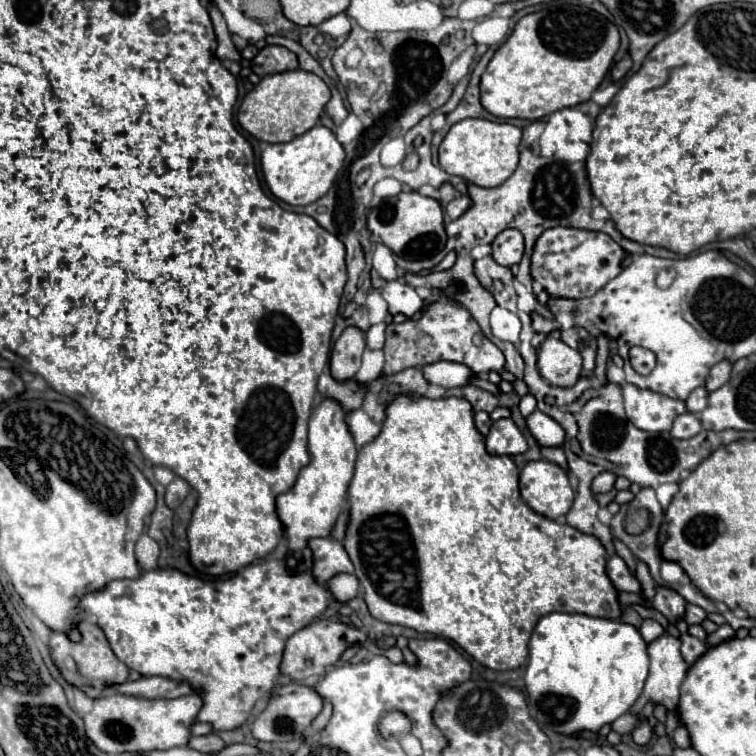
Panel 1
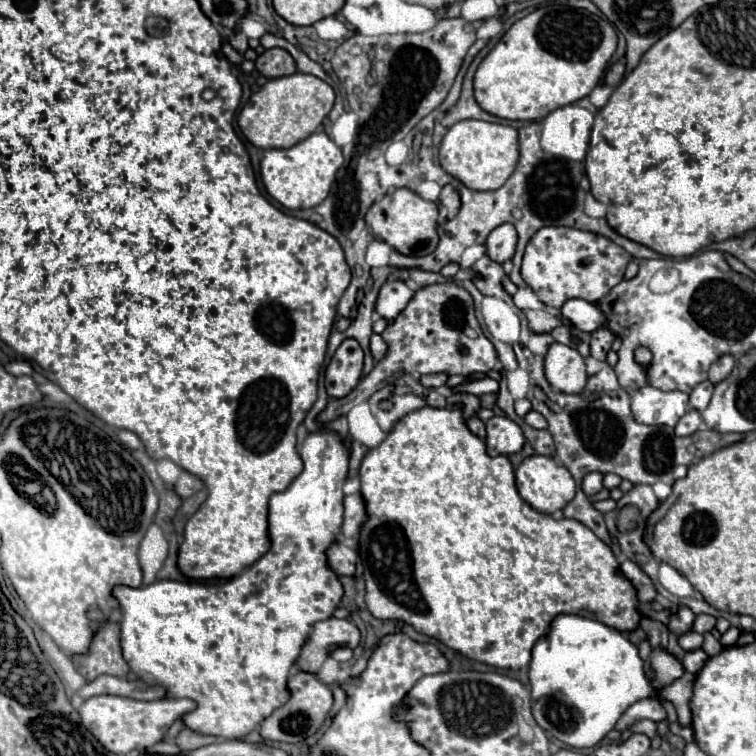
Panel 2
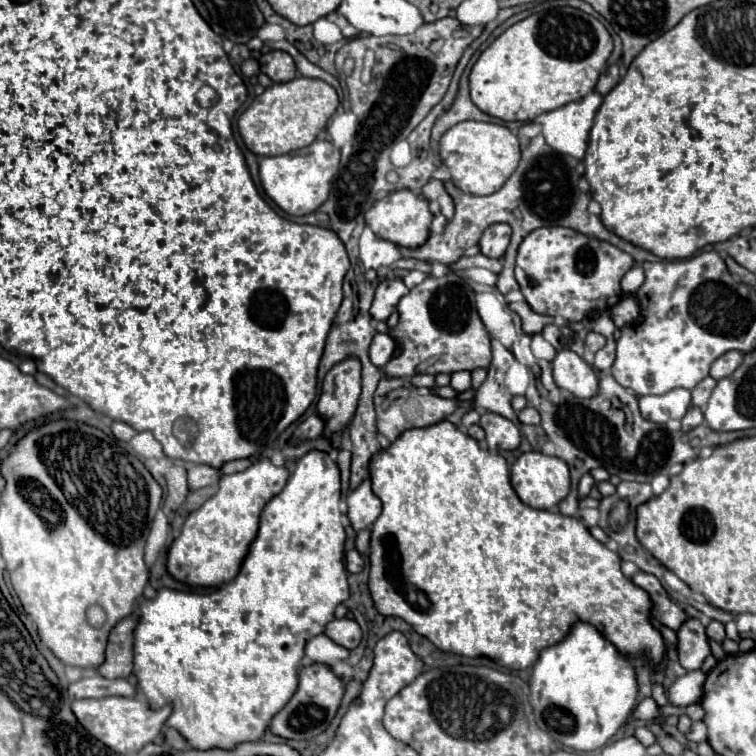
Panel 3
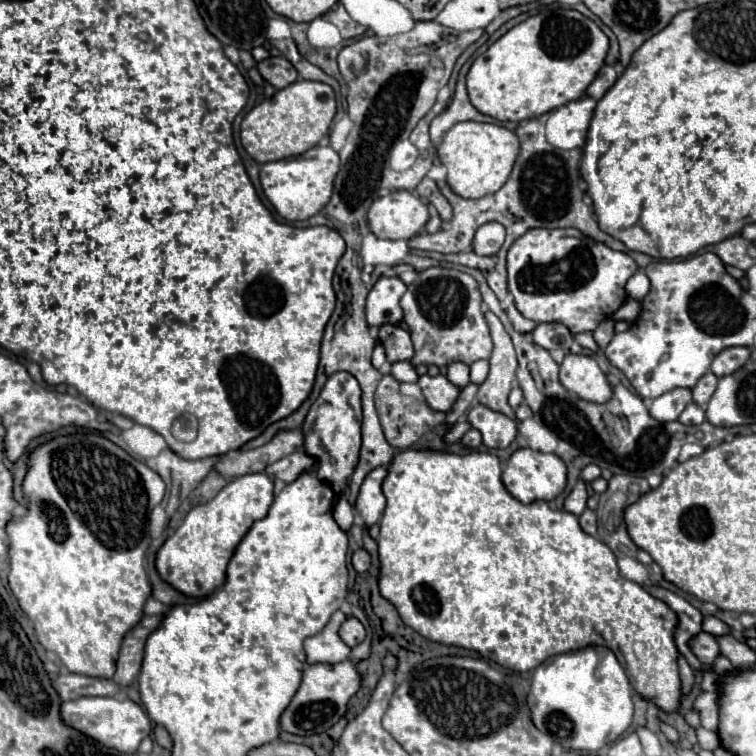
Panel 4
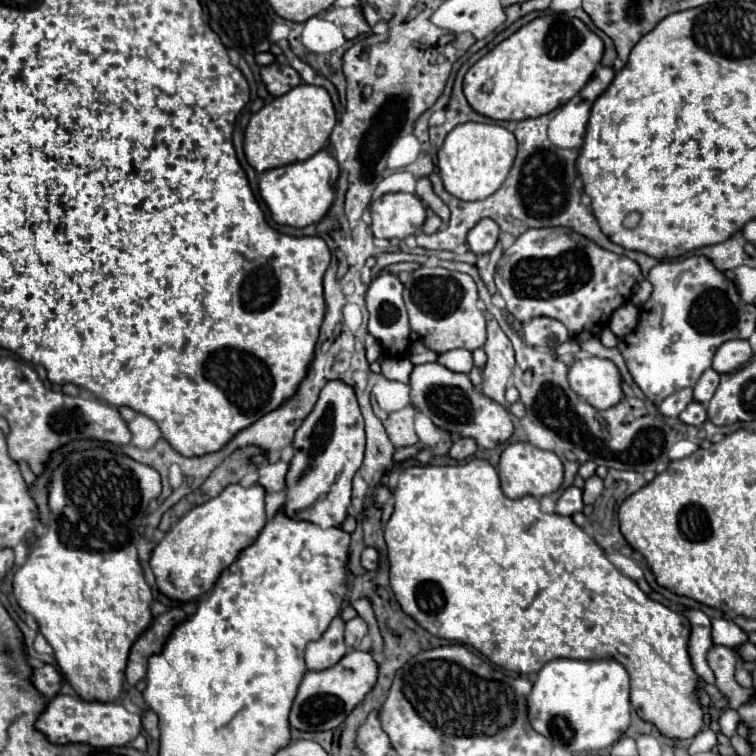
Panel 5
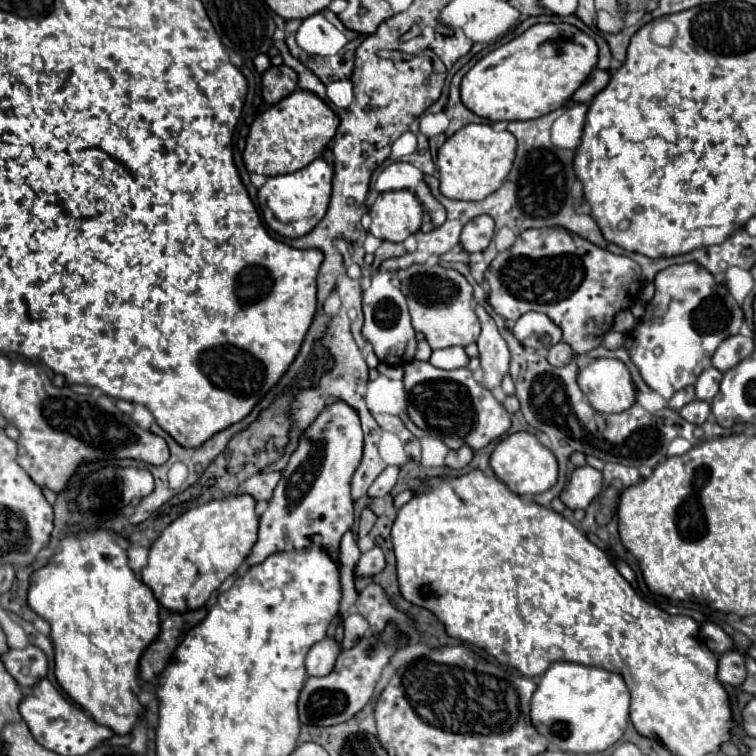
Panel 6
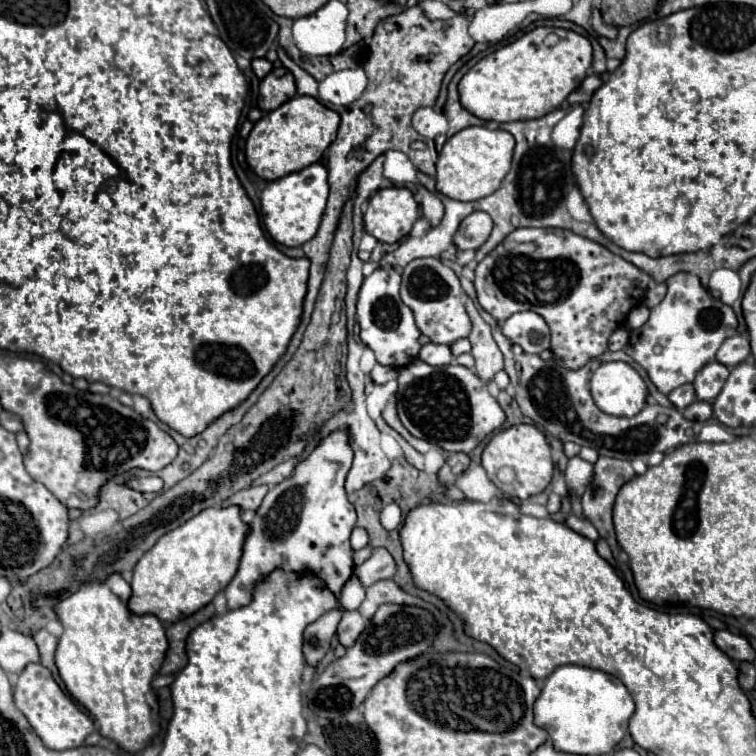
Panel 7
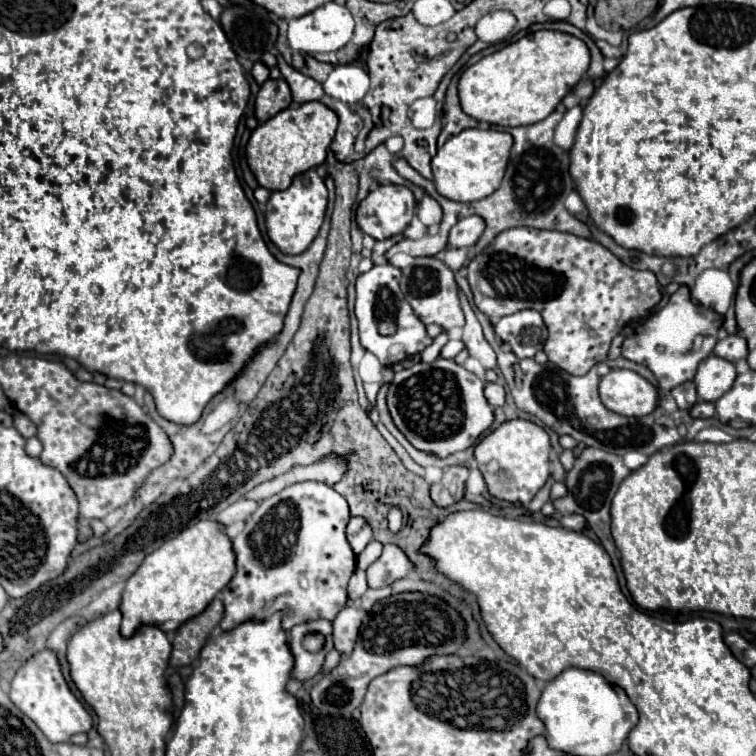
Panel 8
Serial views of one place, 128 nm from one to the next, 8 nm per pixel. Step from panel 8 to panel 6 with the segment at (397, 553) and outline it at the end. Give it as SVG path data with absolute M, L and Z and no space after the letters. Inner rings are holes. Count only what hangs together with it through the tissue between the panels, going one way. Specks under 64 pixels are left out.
M374 546L372 550L364 552L354 568L354 576L356 578L370 578L370 576L376 576L380 574L382 570L386 568L386 560L384 560L384 552Z

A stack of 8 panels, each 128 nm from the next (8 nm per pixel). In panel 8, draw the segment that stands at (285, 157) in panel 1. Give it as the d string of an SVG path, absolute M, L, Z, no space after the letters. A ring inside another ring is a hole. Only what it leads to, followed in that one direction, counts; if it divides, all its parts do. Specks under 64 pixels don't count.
M308 170L304 174L298 174L292 180L292 186L288 190L272 192L268 206L266 206L266 226L268 226L268 238L278 246L282 254L296 256L304 252L312 240L316 238L320 224L324 220L328 202L328 192L324 186L324 180L316 174L316 170Z

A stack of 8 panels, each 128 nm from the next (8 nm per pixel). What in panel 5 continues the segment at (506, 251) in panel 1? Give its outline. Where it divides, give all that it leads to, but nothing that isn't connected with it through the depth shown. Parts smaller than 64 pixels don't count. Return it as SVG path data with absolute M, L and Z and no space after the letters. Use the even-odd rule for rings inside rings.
M484 218L468 232L466 242L474 254L488 254L498 242L498 234L500 234L498 224L490 218Z

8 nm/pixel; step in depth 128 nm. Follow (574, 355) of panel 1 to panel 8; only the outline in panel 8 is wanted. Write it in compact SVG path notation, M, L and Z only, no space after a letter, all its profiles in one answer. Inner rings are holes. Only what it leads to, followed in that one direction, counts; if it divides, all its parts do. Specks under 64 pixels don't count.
M610 370L600 380L600 398L604 406L622 416L646 416L658 406L658 390L632 370Z

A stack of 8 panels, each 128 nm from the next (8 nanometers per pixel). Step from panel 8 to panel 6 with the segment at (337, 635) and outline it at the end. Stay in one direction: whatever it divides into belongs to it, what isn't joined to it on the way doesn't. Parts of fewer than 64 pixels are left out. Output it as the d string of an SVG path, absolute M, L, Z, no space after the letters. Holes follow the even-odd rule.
M350 614L344 618L344 648L352 648L366 632L368 632L368 622L360 614Z

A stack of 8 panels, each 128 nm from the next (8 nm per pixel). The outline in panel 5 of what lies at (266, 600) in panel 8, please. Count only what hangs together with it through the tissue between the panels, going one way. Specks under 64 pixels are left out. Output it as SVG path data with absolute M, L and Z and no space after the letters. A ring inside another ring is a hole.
M332 380L322 392L310 416L296 430L294 458L286 474L286 500L280 512L292 520L312 520L322 528L342 528L348 508L352 478L364 458L364 420L354 390L344 382Z

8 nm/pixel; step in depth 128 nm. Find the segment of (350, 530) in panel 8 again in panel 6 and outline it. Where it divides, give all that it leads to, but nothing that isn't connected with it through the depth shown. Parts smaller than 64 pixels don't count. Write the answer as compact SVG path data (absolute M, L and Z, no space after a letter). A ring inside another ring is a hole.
M366 508L366 510L362 512L362 516L360 516L360 530L358 530L356 538L362 538L362 536L366 536L366 534L370 532L370 528L372 528L374 520L376 520L376 516L372 514L372 510L368 510L368 508Z

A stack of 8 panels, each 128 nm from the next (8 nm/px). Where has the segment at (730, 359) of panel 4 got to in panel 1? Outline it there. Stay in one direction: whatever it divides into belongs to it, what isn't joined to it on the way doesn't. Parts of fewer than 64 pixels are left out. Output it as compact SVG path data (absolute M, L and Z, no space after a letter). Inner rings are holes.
M728 360L718 362L718 364L710 370L710 374L708 374L708 378L706 378L706 390L708 390L708 392L714 392L716 388L724 386L724 384L728 382L728 378L730 378L730 370L732 370L732 364L730 364Z

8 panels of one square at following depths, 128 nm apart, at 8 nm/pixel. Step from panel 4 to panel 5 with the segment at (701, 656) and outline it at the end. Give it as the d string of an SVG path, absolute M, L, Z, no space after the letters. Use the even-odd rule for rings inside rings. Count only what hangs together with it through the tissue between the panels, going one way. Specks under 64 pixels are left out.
M714 646L708 652L708 664L710 664L710 668L712 668L714 676L716 676L718 690L724 696L728 696L732 708L740 708L744 702L750 700L752 690L744 690L734 680L734 672L736 672L738 660L736 660L736 656L734 656L734 652L730 648L726 648L726 646Z

